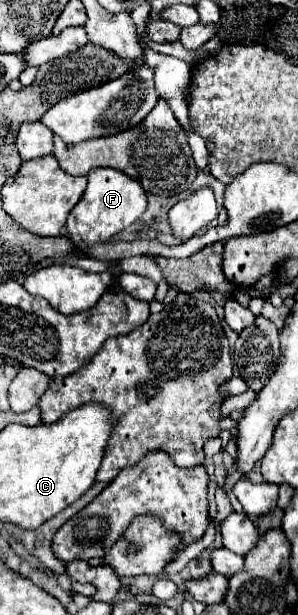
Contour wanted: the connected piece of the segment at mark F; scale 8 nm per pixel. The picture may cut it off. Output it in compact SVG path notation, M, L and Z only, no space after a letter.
M96 168L88 172L86 178L88 178L88 186L66 222L66 230L72 242L80 242L80 240L84 240L86 244L106 242L144 214L146 190L136 180L128 178L124 172L112 168Z

